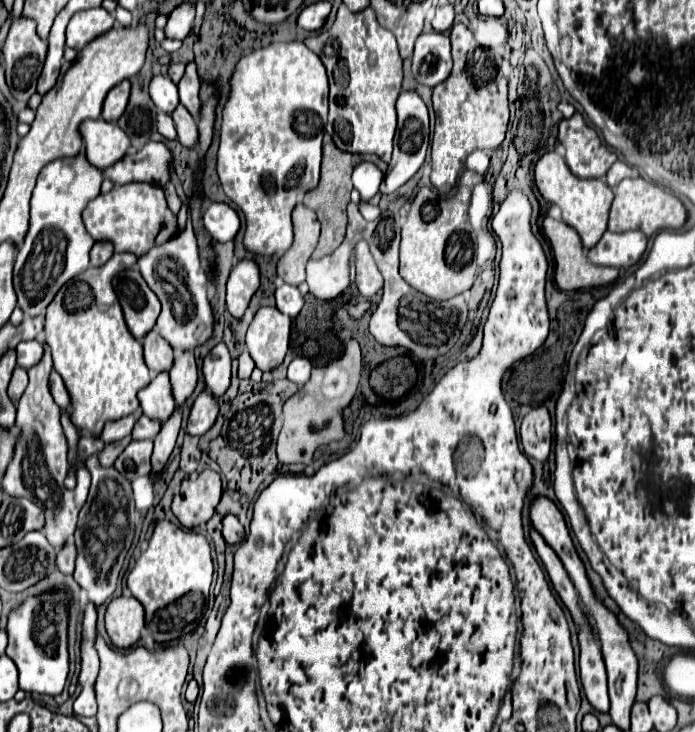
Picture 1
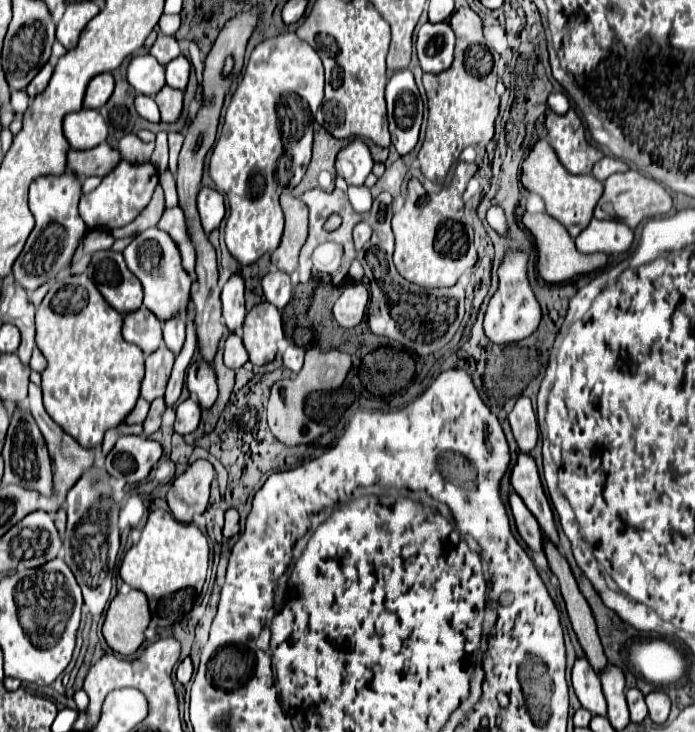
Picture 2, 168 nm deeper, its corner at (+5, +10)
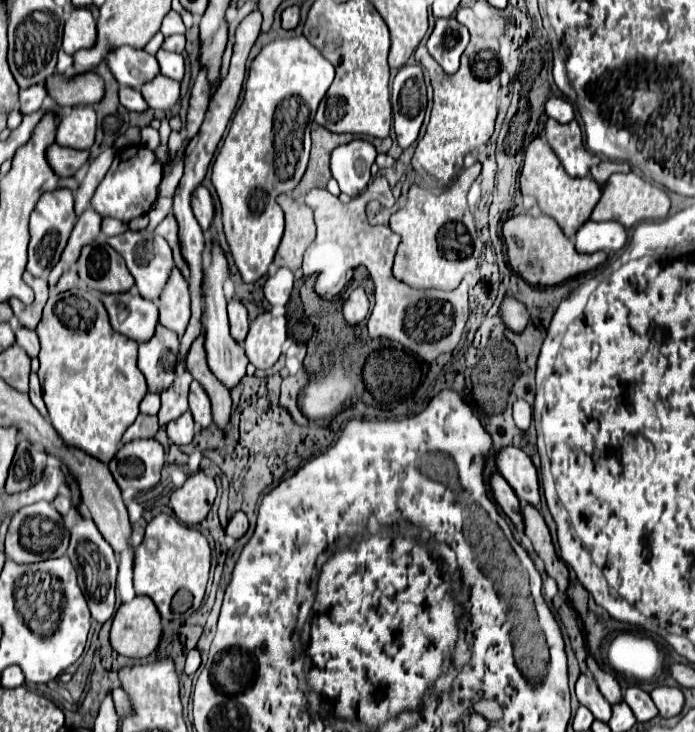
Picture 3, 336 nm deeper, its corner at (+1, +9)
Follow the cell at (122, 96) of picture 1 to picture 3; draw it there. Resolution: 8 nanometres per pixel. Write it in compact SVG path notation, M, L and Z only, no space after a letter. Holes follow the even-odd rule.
M96 73L52 75L46 79L46 91L60 107L90 105L104 95L104 83Z

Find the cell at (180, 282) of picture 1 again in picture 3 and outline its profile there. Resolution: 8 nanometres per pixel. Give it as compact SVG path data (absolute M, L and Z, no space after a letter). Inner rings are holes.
M124 231L116 237L108 237L108 243L124 257L128 271L134 277L134 285L140 295L146 299L156 299L160 295L160 287L164 287L164 279L168 279L168 271L172 269L172 251L164 239L148 231Z

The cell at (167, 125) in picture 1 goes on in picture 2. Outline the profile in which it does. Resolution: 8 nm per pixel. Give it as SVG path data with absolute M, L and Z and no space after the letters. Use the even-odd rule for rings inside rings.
M138 94L136 96L136 110L142 118L146 118L148 122L160 122L160 110L154 102L154 98L150 96L144 96L144 94Z

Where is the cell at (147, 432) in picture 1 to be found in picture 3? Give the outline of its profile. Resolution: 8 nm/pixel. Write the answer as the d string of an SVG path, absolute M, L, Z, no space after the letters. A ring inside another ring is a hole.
M182 373L174 379L174 383L162 391L162 407L158 413L160 425L178 419L182 413L188 411L188 387L192 383L190 373Z

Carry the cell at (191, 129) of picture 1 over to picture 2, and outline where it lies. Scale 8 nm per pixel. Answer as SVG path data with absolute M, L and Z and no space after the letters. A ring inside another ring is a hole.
M164 86L164 90L160 90L160 94L154 96L156 104L160 106L160 114L162 114L162 122L176 122L182 114L182 92L170 86Z

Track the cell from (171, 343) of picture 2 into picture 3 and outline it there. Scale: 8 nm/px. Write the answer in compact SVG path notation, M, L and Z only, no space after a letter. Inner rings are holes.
M178 267L170 271L168 283L156 303L160 311L160 323L164 323L164 327L176 331L178 335L184 335L186 325L190 321L190 291L188 281Z

